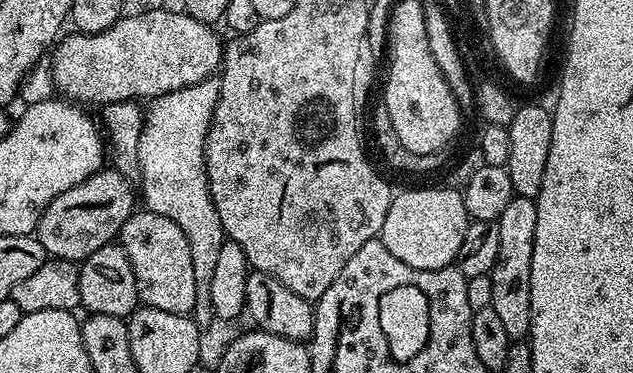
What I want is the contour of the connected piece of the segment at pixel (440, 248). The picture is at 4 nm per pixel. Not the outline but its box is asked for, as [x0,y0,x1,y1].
[381,186,468,270]

